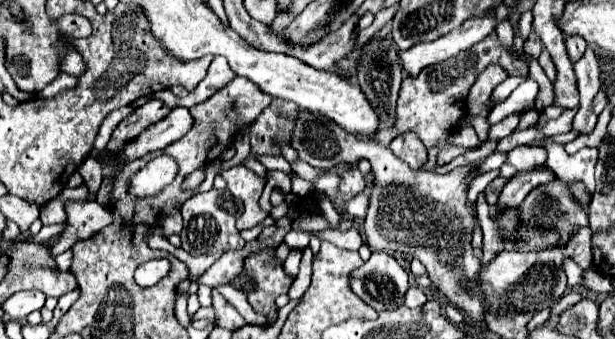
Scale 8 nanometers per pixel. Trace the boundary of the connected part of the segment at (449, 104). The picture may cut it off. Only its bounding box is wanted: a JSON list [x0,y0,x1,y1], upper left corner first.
[372,33,528,165]

